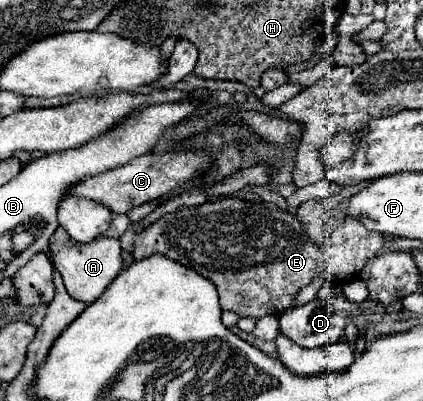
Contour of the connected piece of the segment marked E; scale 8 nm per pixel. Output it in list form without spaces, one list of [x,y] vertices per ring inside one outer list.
[[[221,198],[215,202],[205,202],[197,208],[183,208],[173,214],[161,216],[157,222],[153,222],[149,228],[139,232],[135,236],[135,260],[143,260],[151,254],[163,254],[199,274],[209,278],[221,298],[221,308],[231,310],[239,314],[241,318],[263,318],[269,316],[271,312],[281,314],[285,308],[289,308],[295,292],[299,292],[303,286],[311,284],[317,274],[323,278],[331,278],[335,286],[345,286],[351,280],[355,280],[357,274],[361,274],[363,266],[385,252],[385,236],[373,230],[367,230],[361,220],[357,218],[343,218],[335,220],[327,226],[329,234],[325,244],[319,248],[315,246],[309,236],[303,230],[301,220],[287,212],[281,210],[273,204],[249,204],[239,198]]]

